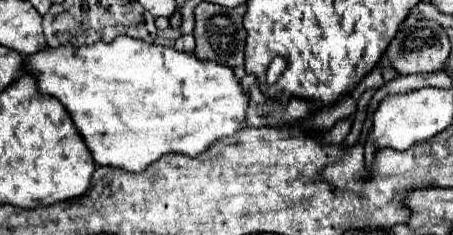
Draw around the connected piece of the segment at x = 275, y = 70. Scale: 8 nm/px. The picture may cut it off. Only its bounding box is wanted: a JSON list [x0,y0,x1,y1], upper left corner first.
[266,57,286,83]

